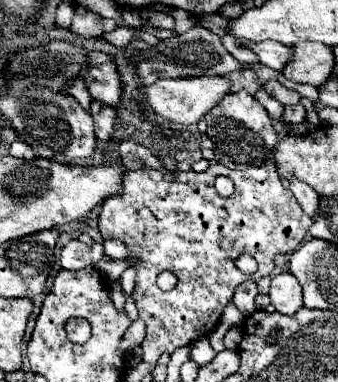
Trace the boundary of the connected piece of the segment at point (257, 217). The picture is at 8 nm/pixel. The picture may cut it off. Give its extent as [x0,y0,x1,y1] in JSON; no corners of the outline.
[99,162,311,364]

